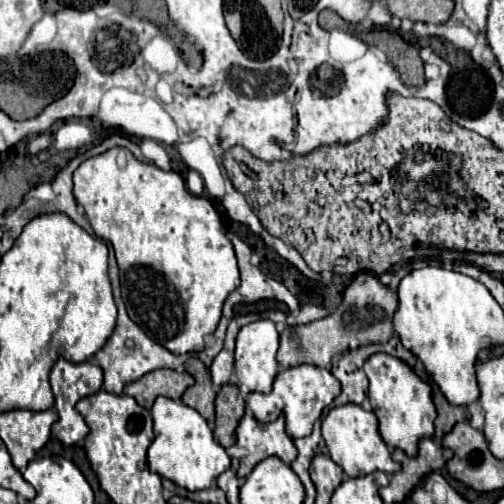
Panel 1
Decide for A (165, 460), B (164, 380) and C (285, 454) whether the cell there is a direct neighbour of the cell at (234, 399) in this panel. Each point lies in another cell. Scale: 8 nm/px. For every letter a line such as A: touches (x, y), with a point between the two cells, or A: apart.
A: touches (216, 439)
B: apart
C: touches (237, 426)

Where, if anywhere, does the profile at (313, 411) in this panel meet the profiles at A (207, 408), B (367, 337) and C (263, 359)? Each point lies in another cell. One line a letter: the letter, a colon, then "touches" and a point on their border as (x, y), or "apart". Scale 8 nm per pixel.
A: apart
B: touches (306, 363)
C: touches (272, 384)

